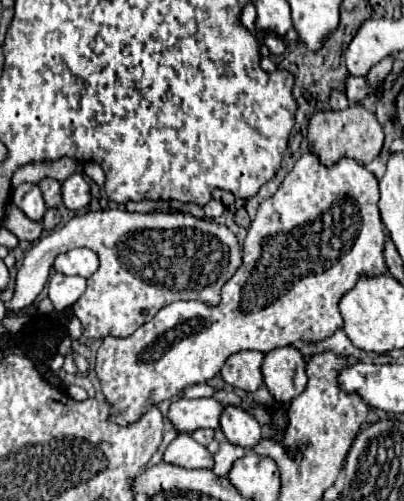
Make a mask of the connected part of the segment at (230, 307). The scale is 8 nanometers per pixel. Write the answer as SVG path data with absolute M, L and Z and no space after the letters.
M303 154L293 170L283 178L279 190L261 202L243 242L243 262L231 280L221 288L221 302L217 306L197 300L173 302L161 308L153 320L145 322L131 336L105 336L101 340L95 372L101 382L101 392L111 406L109 420L121 426L137 422L161 400L181 396L185 386L211 380L221 370L223 362L239 350L269 352L277 346L295 344L299 340L317 342L341 328L341 296L357 284L361 274L377 276L387 272L387 264L383 260L385 234L377 202L377 180L363 164L343 158L327 168L315 154Z

